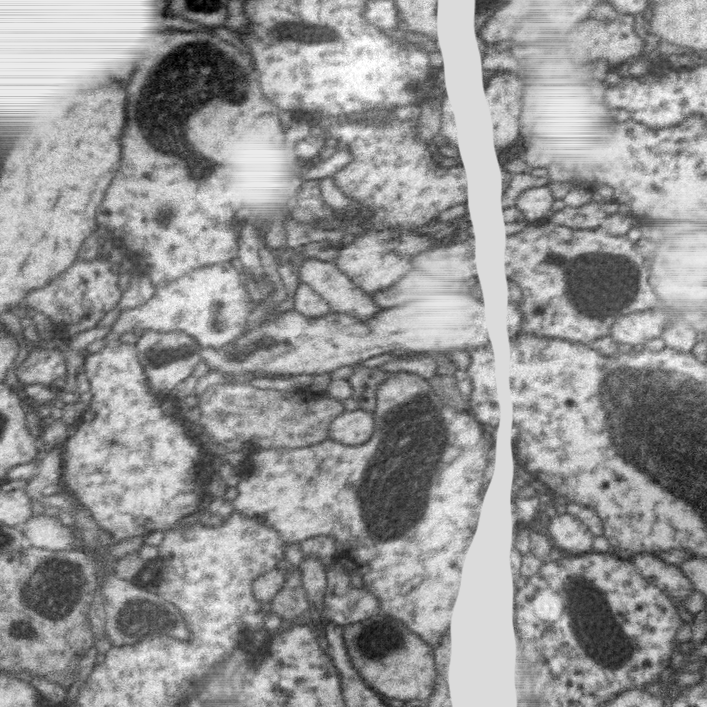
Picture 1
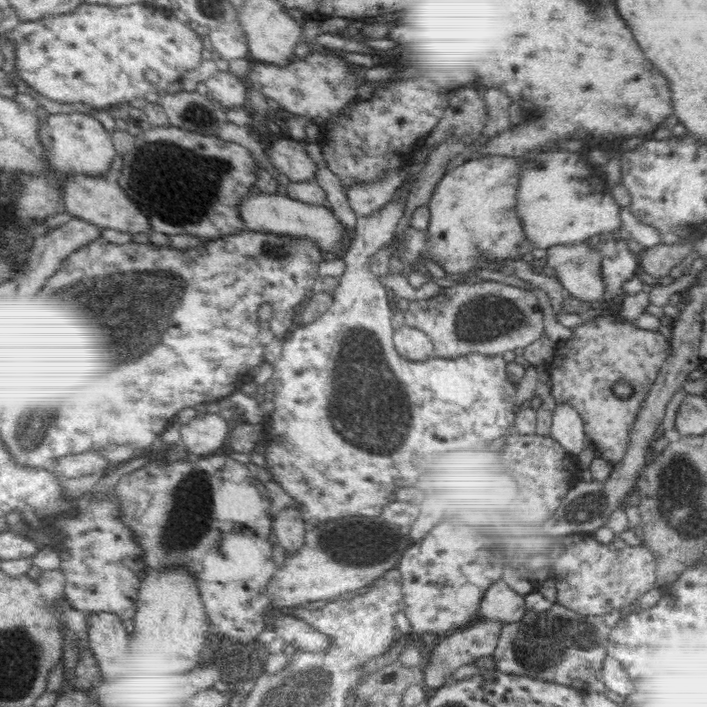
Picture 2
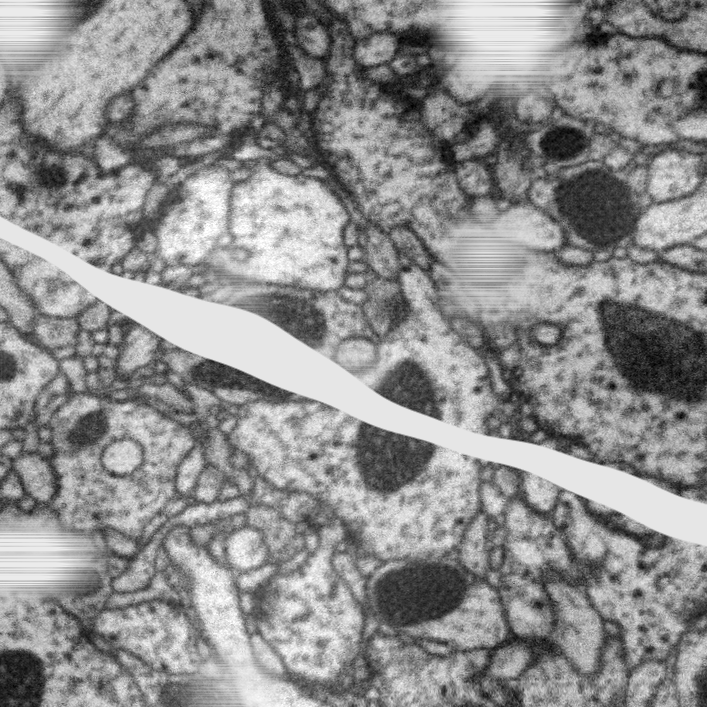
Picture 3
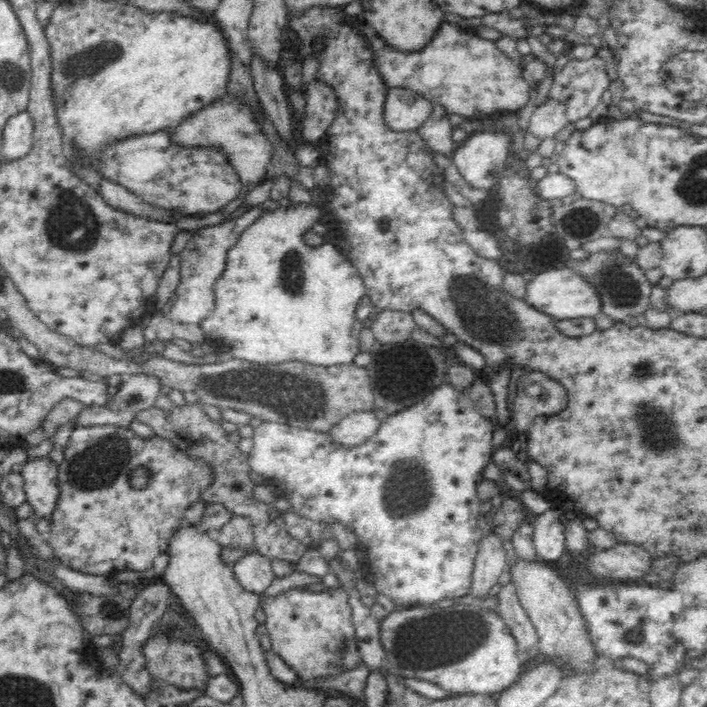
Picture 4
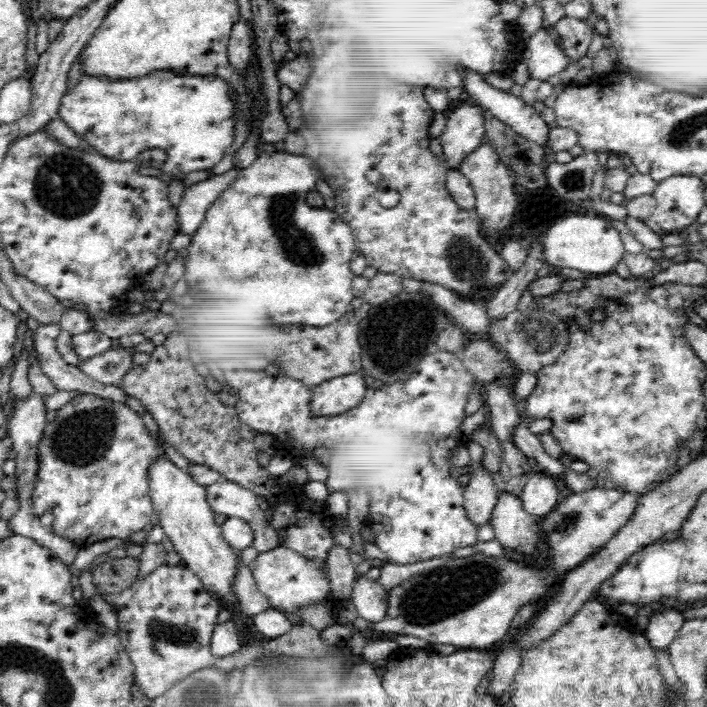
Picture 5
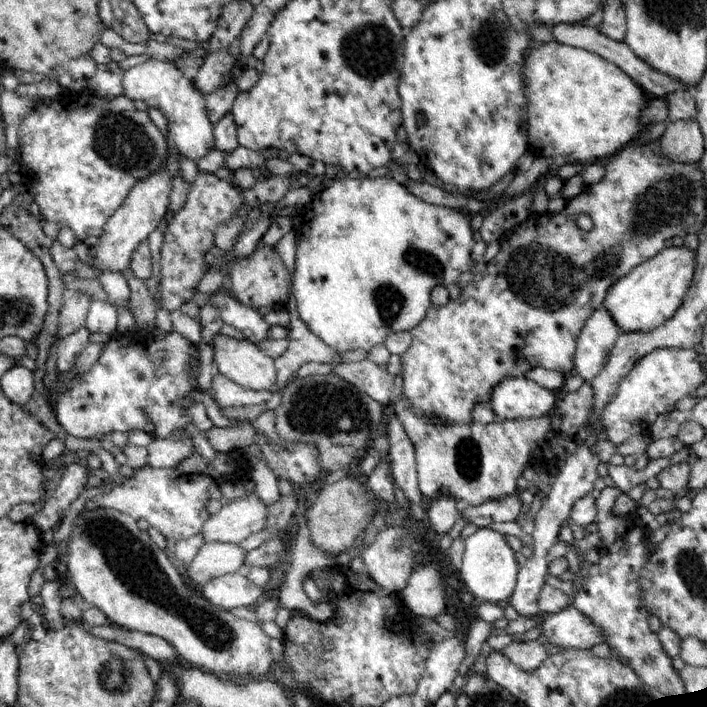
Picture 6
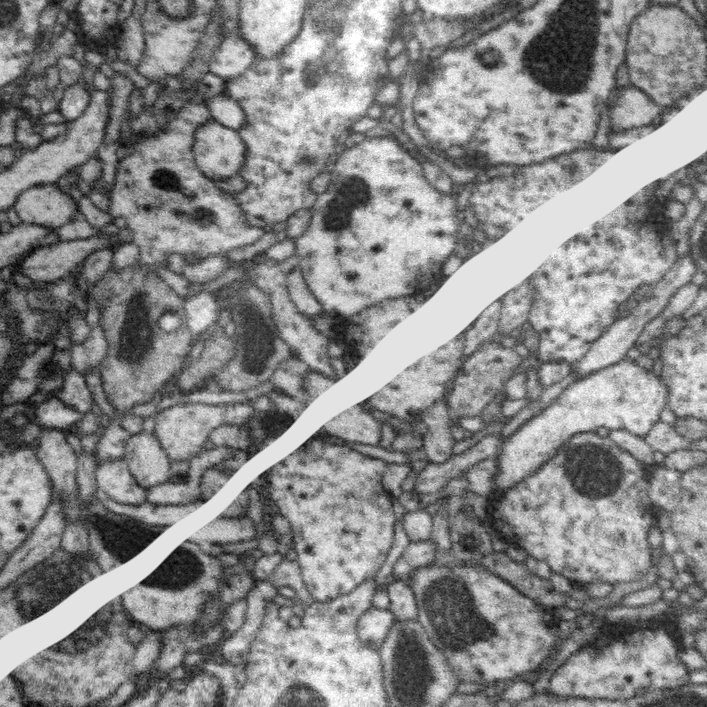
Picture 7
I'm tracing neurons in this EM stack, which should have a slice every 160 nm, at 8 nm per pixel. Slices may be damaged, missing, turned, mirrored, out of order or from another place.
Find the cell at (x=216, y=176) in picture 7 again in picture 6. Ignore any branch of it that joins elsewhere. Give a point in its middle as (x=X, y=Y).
(x=517, y=399)

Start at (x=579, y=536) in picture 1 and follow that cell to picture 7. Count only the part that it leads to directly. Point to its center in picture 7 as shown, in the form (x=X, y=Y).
(x=112, y=479)

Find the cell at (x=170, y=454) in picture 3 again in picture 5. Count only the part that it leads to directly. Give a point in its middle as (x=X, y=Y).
(x=95, y=459)

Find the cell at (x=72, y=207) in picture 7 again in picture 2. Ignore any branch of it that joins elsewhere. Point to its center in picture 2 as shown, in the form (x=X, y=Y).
(x=283, y=217)

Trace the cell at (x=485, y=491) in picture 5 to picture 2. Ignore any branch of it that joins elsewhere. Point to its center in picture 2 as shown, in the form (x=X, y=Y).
(x=289, y=531)

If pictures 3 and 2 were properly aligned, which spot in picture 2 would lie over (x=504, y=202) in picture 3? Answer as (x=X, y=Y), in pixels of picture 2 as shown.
(x=265, y=182)

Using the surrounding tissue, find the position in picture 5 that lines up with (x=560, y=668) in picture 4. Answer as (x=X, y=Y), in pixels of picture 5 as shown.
(x=554, y=623)

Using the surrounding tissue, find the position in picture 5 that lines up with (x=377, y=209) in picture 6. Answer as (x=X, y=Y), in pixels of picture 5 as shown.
(x=225, y=230)

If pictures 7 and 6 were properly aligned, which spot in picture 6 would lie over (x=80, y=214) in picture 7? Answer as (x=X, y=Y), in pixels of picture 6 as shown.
(x=481, y=545)

